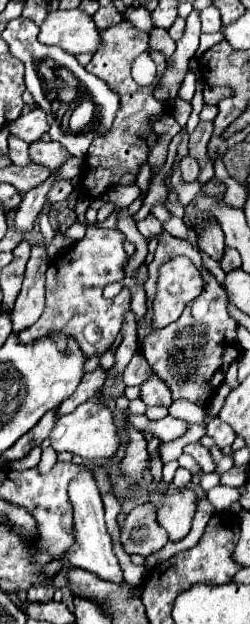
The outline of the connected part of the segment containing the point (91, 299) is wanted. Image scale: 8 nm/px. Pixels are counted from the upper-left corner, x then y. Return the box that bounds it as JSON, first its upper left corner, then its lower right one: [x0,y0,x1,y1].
[18,227,130,355]

